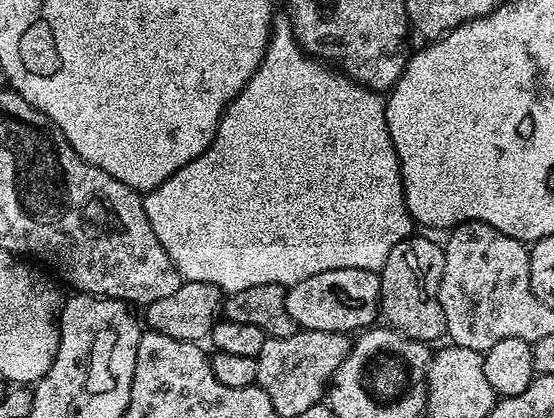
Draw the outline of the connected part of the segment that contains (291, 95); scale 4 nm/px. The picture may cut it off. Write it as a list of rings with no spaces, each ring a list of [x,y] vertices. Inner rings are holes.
[[[276,18],[261,65],[253,73],[253,77],[249,77],[245,89],[241,89],[239,96],[223,111],[209,149],[205,149],[201,157],[189,161],[189,165],[177,169],[177,173],[157,185],[157,189],[143,195],[145,217],[153,233],[157,233],[157,241],[161,241],[165,253],[175,262],[179,274],[186,282],[208,283],[227,295],[232,295],[241,289],[250,289],[252,285],[290,285],[305,281],[305,277],[313,277],[313,273],[325,273],[325,269],[382,269],[385,257],[393,253],[393,245],[411,238],[413,234],[413,220],[405,205],[399,158],[393,149],[393,141],[389,137],[385,121],[386,108],[387,104],[380,92],[370,91],[368,87],[354,83],[342,71],[332,69],[326,62],[317,61],[314,55],[308,55],[295,39],[290,19]]]

